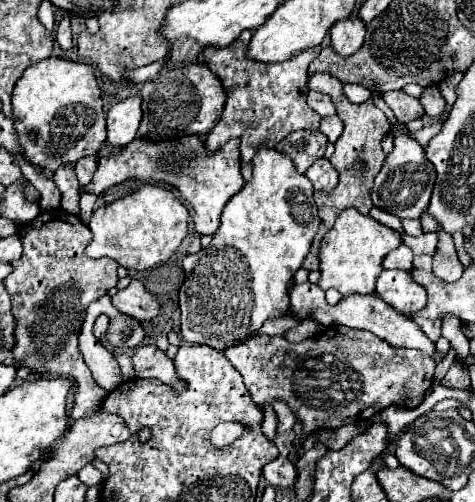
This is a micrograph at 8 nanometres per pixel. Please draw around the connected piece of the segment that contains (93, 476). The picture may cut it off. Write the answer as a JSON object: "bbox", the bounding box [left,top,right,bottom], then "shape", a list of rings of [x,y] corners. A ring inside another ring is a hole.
{"bbox":[78,464,102,486],"shape":[[[88,464],[86,468],[82,468],[80,472],[78,472],[78,478],[86,484],[86,486],[96,486],[96,484],[102,484],[102,472],[100,470],[96,470],[92,464]]]}

